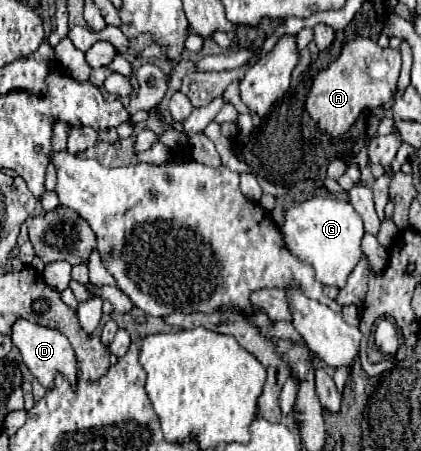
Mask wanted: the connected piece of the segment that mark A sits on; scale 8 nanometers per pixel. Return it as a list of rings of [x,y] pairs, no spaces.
[[[358,36],[346,42],[340,56],[314,76],[306,98],[308,114],[322,132],[330,136],[342,136],[362,114],[362,110],[374,110],[378,106],[386,106],[392,100],[398,84],[400,62],[400,50],[380,48],[370,38]]]

